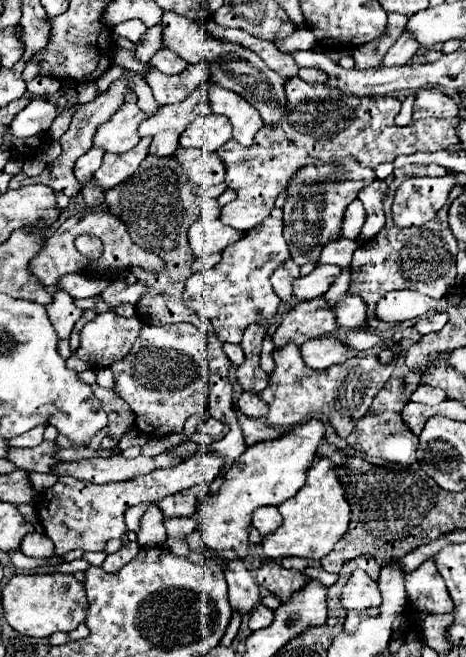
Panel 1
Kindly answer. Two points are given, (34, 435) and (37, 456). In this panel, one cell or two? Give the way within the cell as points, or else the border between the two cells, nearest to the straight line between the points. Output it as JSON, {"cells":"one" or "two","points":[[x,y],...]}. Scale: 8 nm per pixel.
{"cells":"two","points":[[11,447],[32,448],[36,447],[36,445],[40,445],[40,443],[42,443],[42,441],[45,440]]}

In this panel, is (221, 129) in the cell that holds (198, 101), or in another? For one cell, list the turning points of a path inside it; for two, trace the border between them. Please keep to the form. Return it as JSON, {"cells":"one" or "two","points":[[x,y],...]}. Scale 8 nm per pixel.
{"cells":"two","points":[[179,146],[179,138],[184,129],[198,117],[209,115],[213,112]]}

